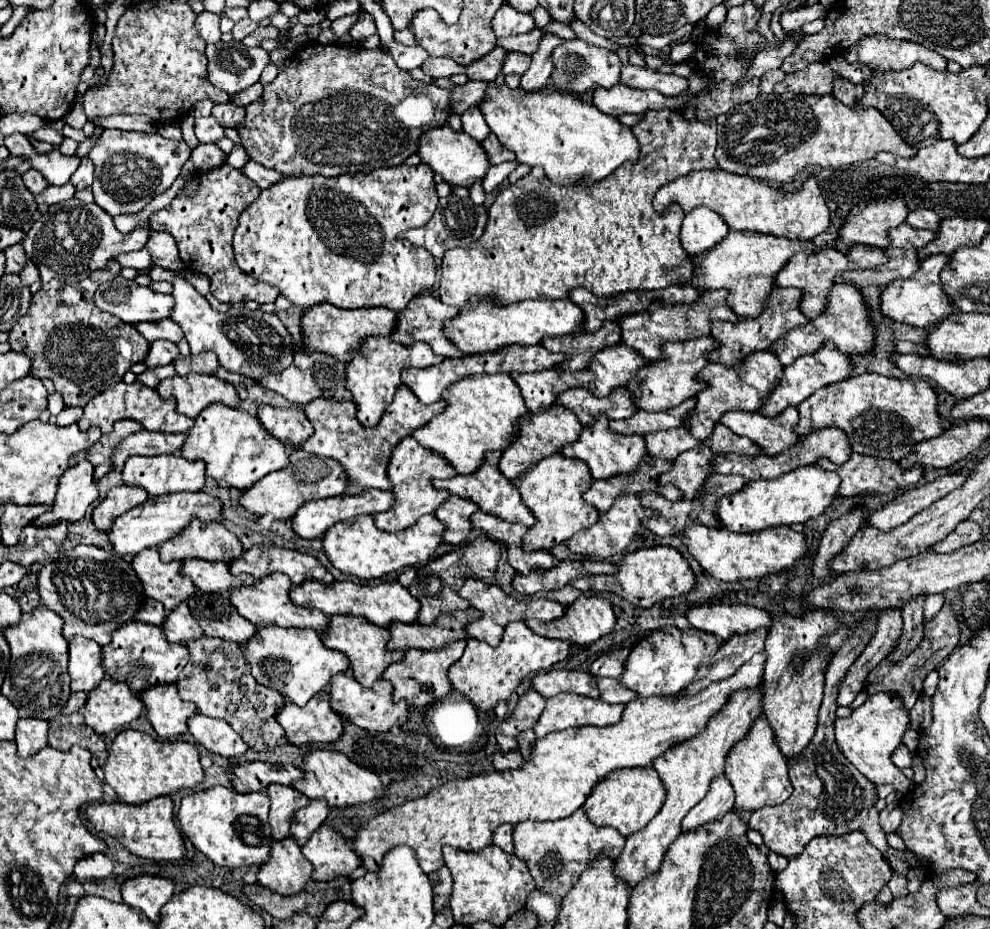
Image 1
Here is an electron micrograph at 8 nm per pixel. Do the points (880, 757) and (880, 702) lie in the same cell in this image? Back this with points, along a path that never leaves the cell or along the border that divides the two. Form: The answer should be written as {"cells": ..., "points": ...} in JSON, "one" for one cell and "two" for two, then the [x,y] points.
{"cells":"one","points":[[876,759],[877,744]]}

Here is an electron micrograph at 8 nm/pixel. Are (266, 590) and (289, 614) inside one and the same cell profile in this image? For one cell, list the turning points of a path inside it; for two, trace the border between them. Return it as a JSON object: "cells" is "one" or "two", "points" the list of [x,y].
{"cells":"one","points":[[270,600]]}

